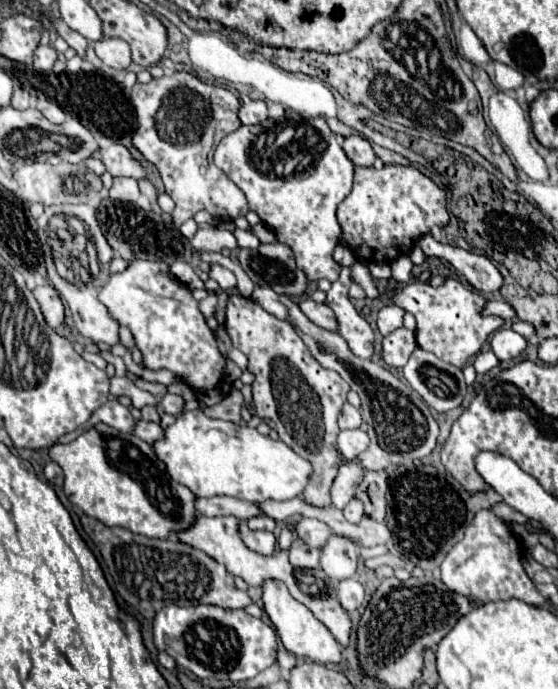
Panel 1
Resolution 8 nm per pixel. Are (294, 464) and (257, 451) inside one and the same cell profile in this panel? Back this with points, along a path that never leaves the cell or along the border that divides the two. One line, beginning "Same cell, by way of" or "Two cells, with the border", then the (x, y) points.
Same cell, by way of (277, 454)

